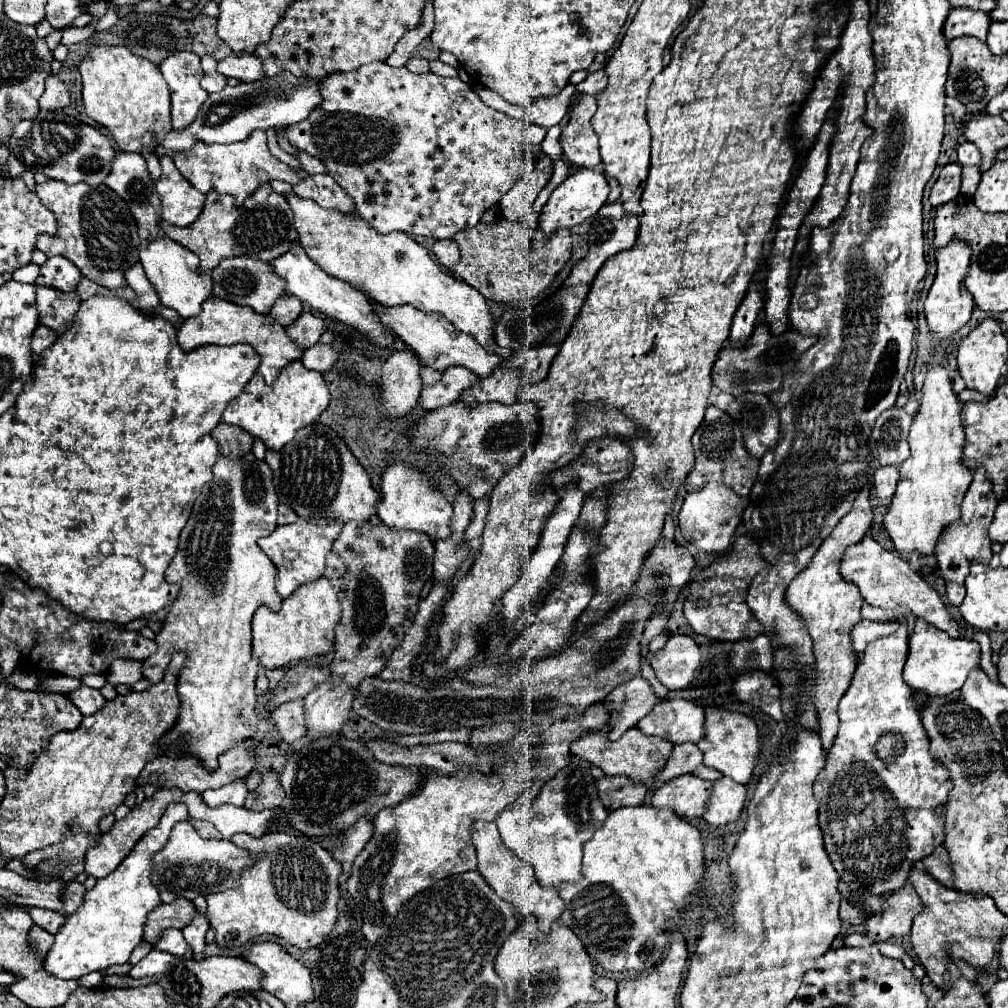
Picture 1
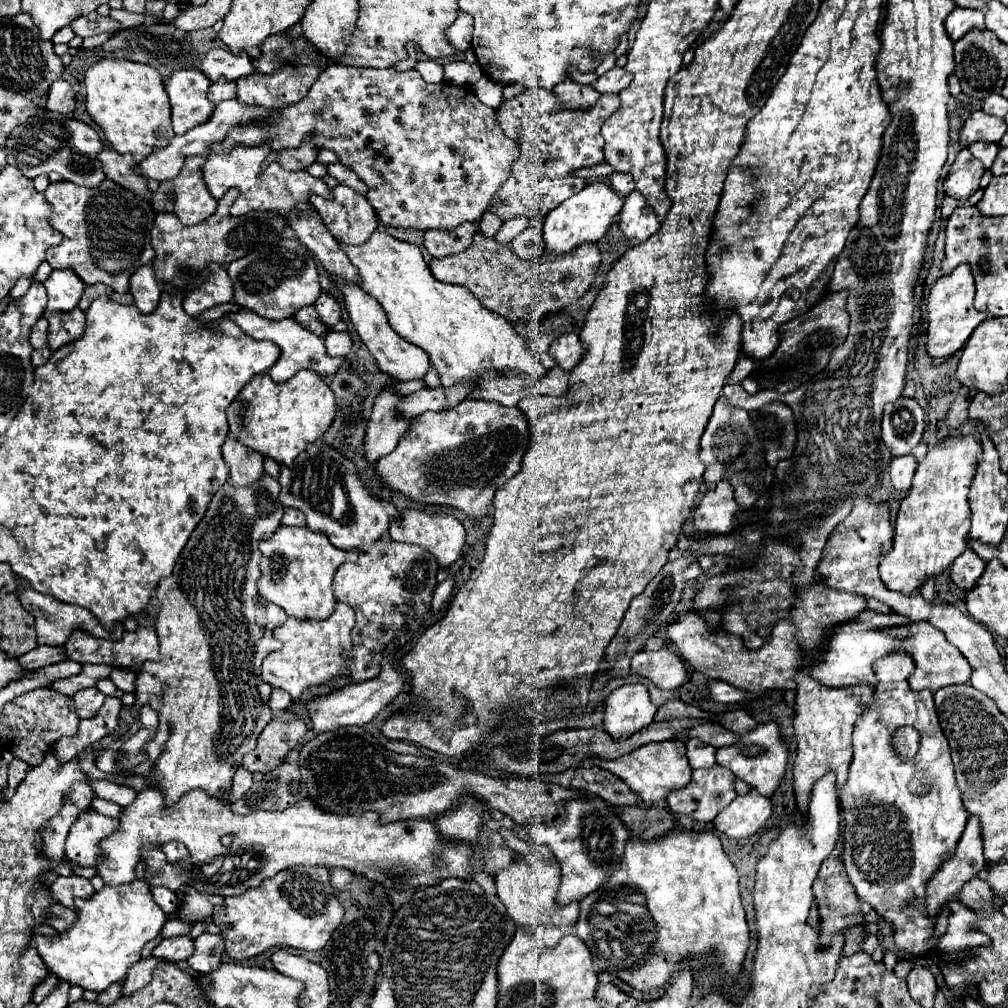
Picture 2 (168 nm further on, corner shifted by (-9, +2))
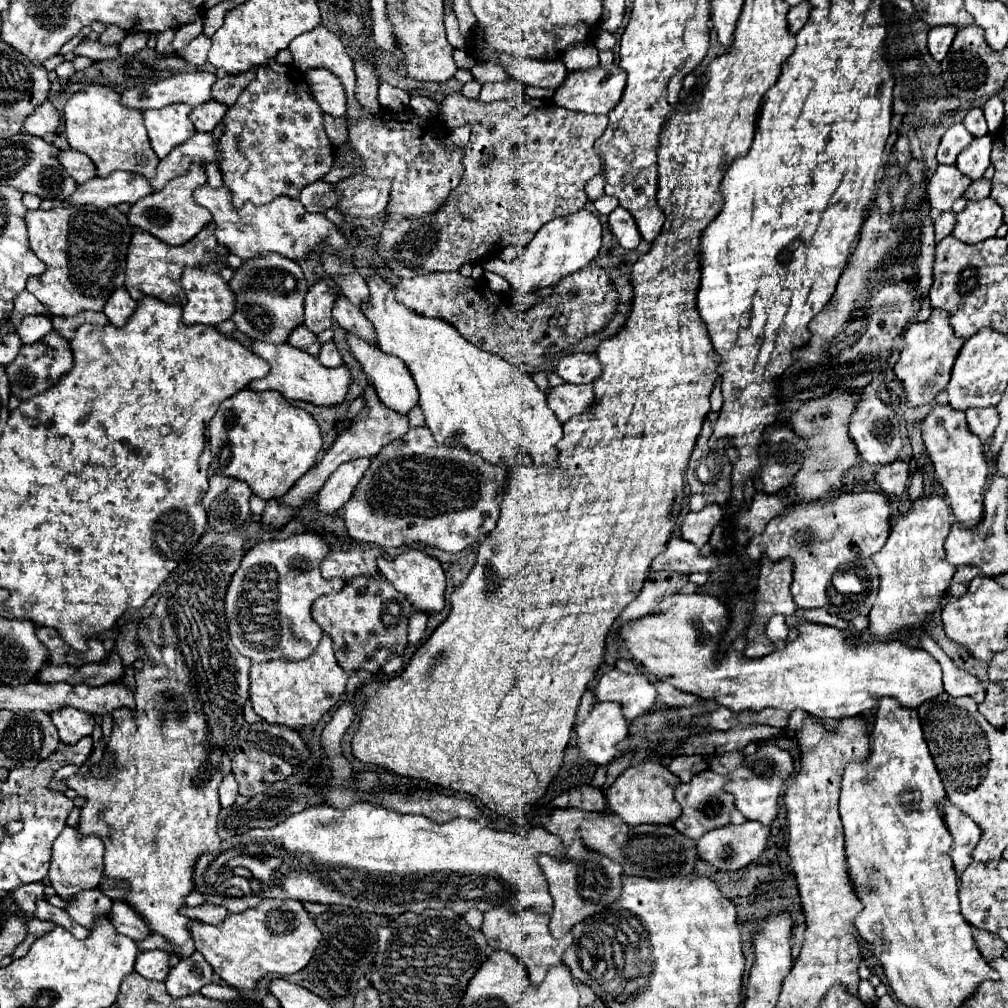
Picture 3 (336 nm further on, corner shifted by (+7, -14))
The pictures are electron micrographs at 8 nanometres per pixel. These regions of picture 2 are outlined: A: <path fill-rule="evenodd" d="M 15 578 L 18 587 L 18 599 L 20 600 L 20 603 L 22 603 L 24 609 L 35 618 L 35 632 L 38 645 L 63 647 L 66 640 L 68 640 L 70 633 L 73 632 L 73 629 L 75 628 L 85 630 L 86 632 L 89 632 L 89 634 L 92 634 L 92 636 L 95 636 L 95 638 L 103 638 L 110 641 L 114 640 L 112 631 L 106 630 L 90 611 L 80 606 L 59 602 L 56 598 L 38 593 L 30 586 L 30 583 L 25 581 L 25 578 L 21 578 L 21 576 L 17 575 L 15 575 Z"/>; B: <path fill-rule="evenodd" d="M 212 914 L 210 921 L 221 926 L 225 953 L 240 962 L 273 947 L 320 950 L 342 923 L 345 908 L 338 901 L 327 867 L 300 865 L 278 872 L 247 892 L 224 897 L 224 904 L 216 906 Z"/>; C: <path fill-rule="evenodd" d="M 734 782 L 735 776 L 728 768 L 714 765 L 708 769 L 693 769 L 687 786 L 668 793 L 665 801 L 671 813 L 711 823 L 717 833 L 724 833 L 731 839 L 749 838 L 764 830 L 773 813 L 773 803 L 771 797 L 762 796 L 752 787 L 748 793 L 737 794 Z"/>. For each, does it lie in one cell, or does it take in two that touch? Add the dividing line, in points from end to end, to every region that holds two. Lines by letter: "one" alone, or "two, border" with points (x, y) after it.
A: one
B: one
C: two, border (737, 794), (713, 818), (712, 823)

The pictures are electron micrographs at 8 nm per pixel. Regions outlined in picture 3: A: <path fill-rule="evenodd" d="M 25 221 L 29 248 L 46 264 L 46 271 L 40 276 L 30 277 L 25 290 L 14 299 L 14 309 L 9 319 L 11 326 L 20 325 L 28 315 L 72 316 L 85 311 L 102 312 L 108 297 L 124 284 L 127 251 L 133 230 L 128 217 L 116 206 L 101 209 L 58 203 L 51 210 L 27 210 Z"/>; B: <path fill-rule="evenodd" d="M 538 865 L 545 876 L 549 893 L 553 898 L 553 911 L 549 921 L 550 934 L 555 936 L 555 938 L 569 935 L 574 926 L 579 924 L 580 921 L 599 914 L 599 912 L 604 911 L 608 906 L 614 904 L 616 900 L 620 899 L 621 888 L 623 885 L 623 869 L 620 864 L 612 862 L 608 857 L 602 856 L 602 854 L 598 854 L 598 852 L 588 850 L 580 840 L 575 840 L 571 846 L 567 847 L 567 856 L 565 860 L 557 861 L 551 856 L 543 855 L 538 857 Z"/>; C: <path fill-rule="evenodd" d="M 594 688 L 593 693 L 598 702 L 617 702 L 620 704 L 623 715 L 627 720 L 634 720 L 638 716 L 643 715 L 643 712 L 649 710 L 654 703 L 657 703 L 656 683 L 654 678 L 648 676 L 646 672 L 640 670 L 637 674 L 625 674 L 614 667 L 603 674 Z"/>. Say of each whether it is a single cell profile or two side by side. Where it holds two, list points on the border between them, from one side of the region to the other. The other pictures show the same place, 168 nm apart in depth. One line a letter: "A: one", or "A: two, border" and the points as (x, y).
A: two, border (25, 289), (38, 299), (51, 315)
B: one
C: one

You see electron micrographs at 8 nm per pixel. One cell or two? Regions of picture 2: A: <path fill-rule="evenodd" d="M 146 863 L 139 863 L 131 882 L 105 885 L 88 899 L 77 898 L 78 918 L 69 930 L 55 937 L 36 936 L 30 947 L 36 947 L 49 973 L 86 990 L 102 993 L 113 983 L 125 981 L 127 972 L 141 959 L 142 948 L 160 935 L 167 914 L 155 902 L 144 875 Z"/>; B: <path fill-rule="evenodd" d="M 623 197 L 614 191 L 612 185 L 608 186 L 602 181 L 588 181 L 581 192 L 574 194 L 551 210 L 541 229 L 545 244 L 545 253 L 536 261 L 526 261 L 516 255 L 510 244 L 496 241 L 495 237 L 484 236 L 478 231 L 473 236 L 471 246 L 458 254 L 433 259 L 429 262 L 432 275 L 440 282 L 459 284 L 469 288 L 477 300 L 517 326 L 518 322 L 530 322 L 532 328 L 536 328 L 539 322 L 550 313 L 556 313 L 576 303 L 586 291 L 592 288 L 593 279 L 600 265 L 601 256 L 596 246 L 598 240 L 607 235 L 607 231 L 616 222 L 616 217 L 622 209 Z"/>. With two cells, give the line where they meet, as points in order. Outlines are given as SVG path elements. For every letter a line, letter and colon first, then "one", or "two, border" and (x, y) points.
A: one
B: two, border (594, 243), (581, 243), (564, 254), (545, 251)

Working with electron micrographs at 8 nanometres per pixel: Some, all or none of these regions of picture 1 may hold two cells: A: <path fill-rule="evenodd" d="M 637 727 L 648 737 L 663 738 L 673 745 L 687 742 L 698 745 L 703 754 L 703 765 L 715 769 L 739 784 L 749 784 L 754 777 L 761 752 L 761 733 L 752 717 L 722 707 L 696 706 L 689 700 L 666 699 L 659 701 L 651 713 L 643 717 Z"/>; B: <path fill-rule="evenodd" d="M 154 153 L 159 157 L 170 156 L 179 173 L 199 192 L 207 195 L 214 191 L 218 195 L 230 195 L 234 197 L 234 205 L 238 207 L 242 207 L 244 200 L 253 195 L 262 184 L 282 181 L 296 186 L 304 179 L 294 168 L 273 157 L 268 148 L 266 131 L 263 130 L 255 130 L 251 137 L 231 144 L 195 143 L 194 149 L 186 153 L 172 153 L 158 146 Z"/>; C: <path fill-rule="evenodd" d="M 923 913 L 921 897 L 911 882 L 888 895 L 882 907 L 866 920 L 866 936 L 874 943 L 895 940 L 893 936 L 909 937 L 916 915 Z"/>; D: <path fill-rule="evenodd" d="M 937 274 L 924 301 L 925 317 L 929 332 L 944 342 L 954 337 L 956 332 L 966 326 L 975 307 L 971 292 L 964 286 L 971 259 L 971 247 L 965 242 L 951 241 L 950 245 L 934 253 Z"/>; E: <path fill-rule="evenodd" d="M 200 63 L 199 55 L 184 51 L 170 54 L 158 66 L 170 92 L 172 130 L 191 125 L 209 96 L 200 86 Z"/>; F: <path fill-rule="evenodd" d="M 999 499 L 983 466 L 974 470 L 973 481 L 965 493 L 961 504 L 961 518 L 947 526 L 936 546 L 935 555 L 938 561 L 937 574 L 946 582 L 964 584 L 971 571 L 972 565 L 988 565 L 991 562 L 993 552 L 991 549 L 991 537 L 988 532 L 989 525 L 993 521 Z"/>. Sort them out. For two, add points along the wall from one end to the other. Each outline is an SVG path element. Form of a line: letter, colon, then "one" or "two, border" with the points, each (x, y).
A: two, border (705, 708), (704, 736), (698, 744)
B: one
C: one
D: one
E: one
F: one

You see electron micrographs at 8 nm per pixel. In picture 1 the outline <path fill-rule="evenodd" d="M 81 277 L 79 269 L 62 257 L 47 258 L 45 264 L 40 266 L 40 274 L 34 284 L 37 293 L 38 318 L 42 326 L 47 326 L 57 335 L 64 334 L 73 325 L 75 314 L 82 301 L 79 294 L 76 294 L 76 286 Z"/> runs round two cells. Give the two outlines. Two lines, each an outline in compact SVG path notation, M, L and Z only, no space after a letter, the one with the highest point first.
M52 257L47 258L45 264L40 266L40 274L34 285L67 293L76 291L81 277L79 269L76 269L72 262L62 257Z
M36 287L39 322L57 335L64 334L73 325L79 310L81 297L76 291L59 292L46 287Z

